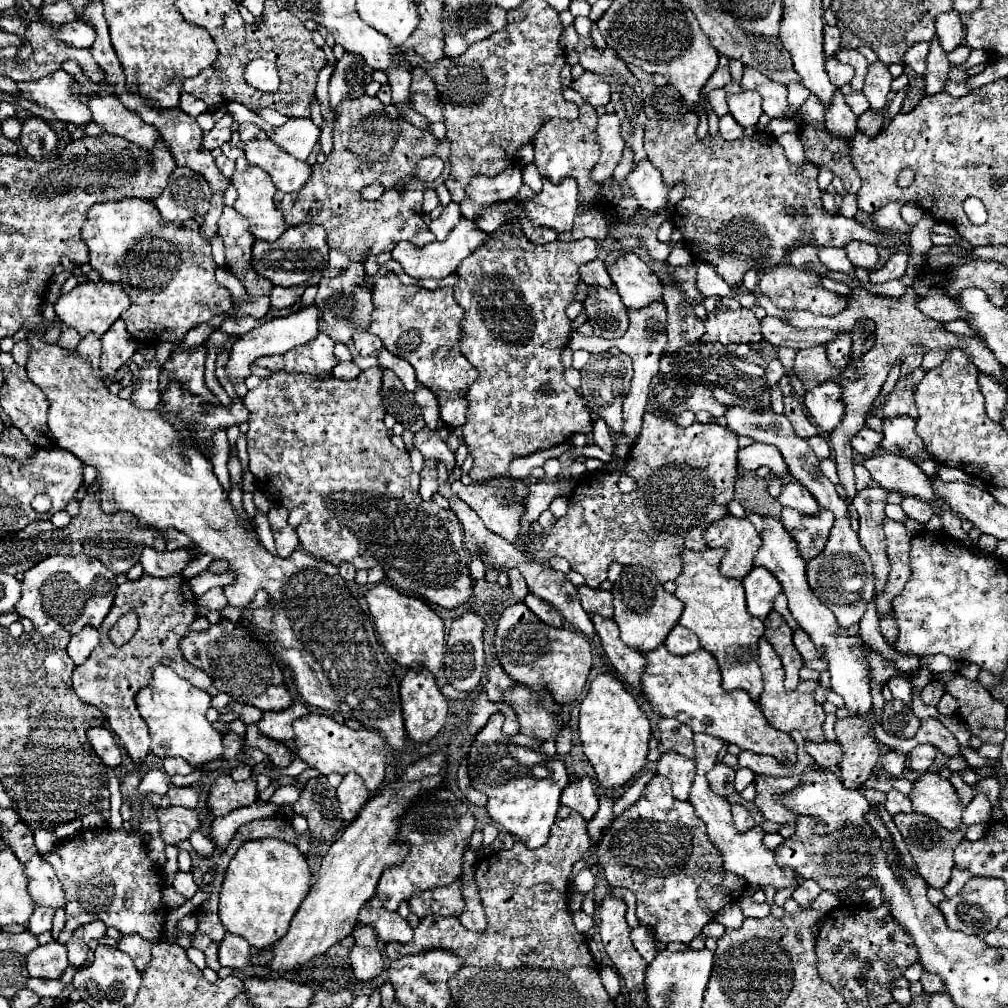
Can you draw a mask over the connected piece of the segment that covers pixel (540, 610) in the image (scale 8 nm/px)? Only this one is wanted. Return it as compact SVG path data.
M528 593L526 599L524 599L524 603L526 603L526 607L532 609L532 613L536 613L544 623L548 623L548 625L552 625L552 627L560 627L560 625L562 625L560 613L558 613L552 605L548 605L548 603L542 601L540 597L536 597L534 593Z

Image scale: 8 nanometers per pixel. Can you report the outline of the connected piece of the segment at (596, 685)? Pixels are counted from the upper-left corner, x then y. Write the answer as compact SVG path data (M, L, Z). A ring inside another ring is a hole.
M600 673L580 703L580 741L582 749L596 771L598 785L612 791L628 783L646 765L650 723L634 695L622 685L614 673Z

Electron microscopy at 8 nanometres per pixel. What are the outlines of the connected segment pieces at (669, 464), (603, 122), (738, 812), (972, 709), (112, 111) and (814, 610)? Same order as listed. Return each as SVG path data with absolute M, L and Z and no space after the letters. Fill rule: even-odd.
M644 413L644 423L640 437L636 437L628 457L624 471L592 471L582 475L576 481L572 495L568 497L568 513L562 519L556 519L552 529L546 535L536 535L528 543L528 553L538 555L540 559L550 559L554 555L564 557L572 571L580 573L586 579L588 587L598 587L608 579L608 567L612 563L620 565L640 565L650 569L660 583L674 581L680 573L676 573L678 553L684 549L706 551L708 545L702 539L704 529L720 521L728 515L728 503L734 499L734 483L738 469L738 435L718 423L692 423L688 427L680 427L672 419L656 417L652 413ZM626 473L636 481L632 493L624 495L618 489L618 479Z
M600 115L596 125L596 141L602 149L598 163L590 171L590 179L594 183L604 183L612 177L620 157L624 143L620 141L620 121L616 115Z
M734 803L734 805L732 805L732 815L734 815L734 823L736 823L736 827L738 827L740 831L754 827L754 819L752 819L752 815L748 813L748 809L746 809L744 805Z
M954 673L952 679L942 683L946 693L960 701L960 719L970 731L980 737L982 743L1002 745L1006 737L1006 705L994 701L978 681L968 681L960 673Z
M118 97L84 99L84 103L90 107L94 123L98 123L106 133L120 135L146 151L152 151L156 147L156 141L160 137L160 133L156 133L156 127L144 123L138 115L128 111L118 101Z
M764 517L764 533L762 533L762 547L754 557L756 565L766 567L782 585L784 595L788 597L788 607L792 611L792 617L798 621L798 625L810 635L810 639L816 643L816 647L822 651L822 659L828 663L828 671L832 675L832 691L836 691L844 701L846 707L852 711L852 715L864 715L872 707L872 695L870 695L870 663L866 657L864 641L856 637L842 637L838 635L838 623L834 613L820 603L808 581L806 581L806 561L796 553L796 545L784 525L772 517Z

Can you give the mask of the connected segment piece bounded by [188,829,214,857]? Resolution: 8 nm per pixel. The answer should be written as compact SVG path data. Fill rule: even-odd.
M196 829L196 833L190 833L188 841L190 841L190 843L192 843L192 847L194 847L200 855L204 855L204 857L208 857L208 855L214 851L212 843L202 835L202 831L200 831L200 829Z

